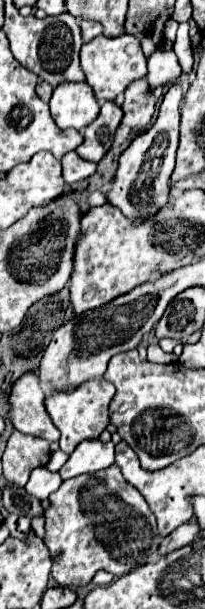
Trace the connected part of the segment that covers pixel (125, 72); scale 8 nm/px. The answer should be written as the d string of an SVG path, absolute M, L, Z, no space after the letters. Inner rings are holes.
M97 35L93 41L83 43L81 47L81 69L87 77L87 83L93 87L95 97L99 101L113 101L127 89L129 83L147 75L147 59L141 51L141 43L133 35L119 35L115 39Z

